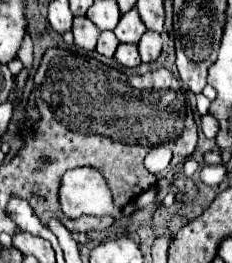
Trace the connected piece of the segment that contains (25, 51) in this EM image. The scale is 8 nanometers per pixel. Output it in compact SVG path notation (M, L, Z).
M28 29L26 30L22 47L18 51L18 58L22 61L24 69L28 69L28 73L32 73L33 41Z

